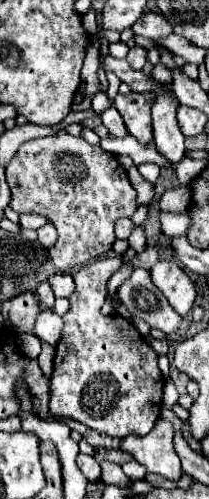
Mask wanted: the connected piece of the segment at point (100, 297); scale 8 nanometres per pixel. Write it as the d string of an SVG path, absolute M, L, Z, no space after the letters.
M105 257L105 259L99 259L99 261L93 261L93 263L87 263L87 265L83 265L83 267L79 267L79 271L77 273L73 273L73 279L75 279L75 291L73 291L73 295L69 297L69 303L71 303L71 307L69 307L69 311L63 315L63 333L61 333L61 341L57 343L57 347L55 347L55 369L53 369L53 375L51 375L51 401L49 401L49 407L51 407L51 413L53 415L61 415L61 417L69 417L69 419L75 419L75 421L79 421L79 423L83 423L83 425L87 425L87 427L91 427L91 429L95 429L95 431L99 431L99 433L105 433L105 435L109 435L109 437L125 437L125 435L129 435L129 433L135 433L135 435L147 435L151 429L153 429L153 425L155 425L155 421L159 419L159 415L161 415L161 397L163 397L163 387L165 387L165 379L163 379L163 375L161 375L161 371L159 371L159 367L157 367L157 353L149 347L149 343L139 335L139 331L133 327L133 323L131 321L127 321L127 319L123 319L121 315L101 315L101 307L103 307L103 303L105 303L105 297L107 297L107 281L109 281L109 277L121 267L121 257Z

